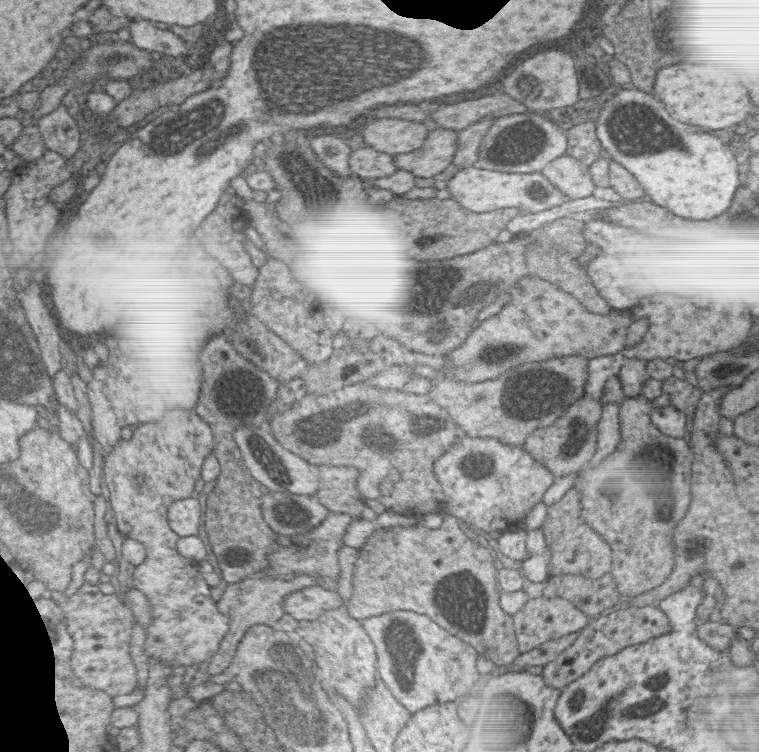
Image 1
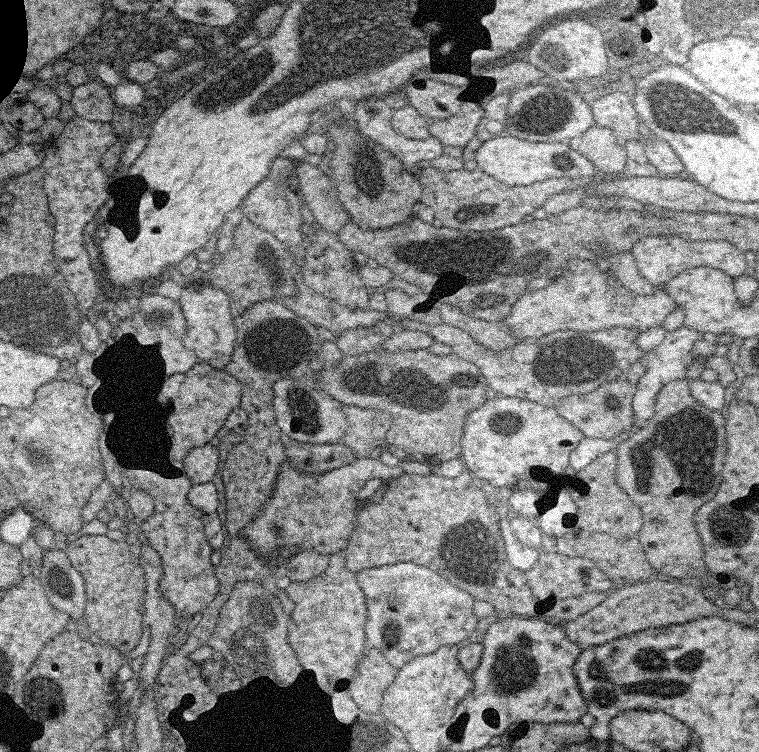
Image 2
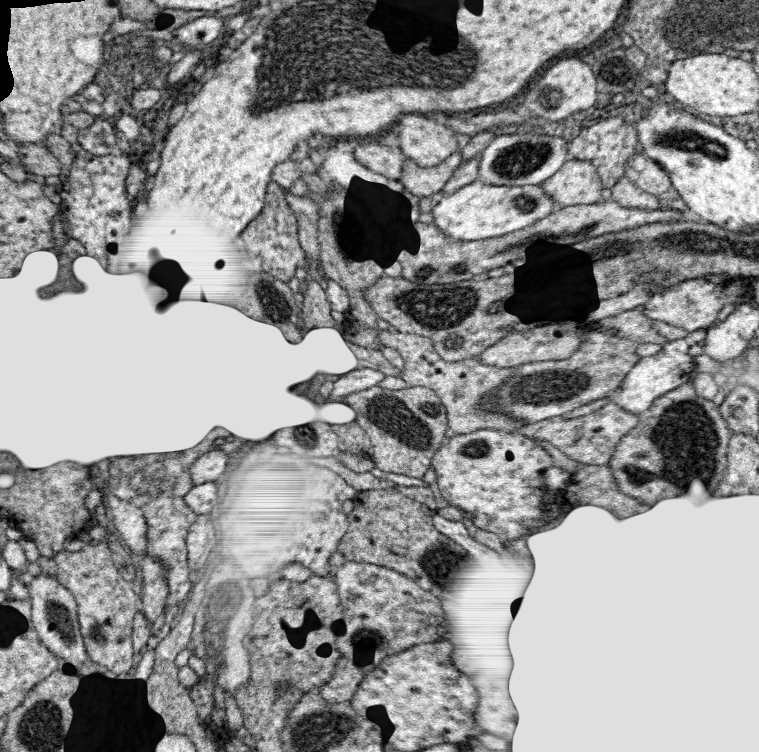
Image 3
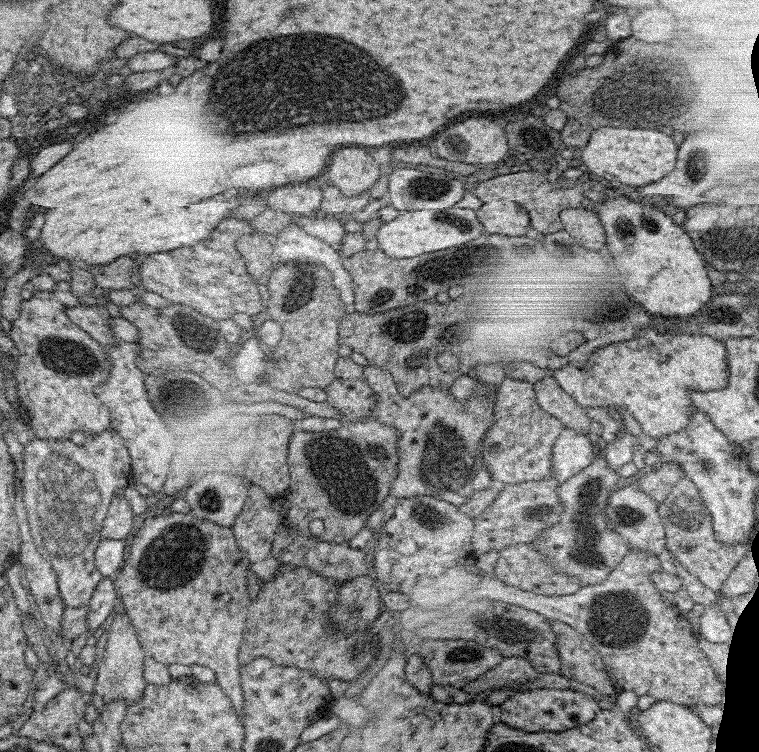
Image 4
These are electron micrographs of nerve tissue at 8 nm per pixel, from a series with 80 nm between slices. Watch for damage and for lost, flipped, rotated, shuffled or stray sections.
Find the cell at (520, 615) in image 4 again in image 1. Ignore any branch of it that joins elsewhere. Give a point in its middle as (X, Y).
(598, 597)

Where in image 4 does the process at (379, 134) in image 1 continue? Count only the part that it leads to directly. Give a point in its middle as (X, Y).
(356, 172)

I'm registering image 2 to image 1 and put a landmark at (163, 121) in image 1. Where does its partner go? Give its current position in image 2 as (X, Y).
(202, 89)

